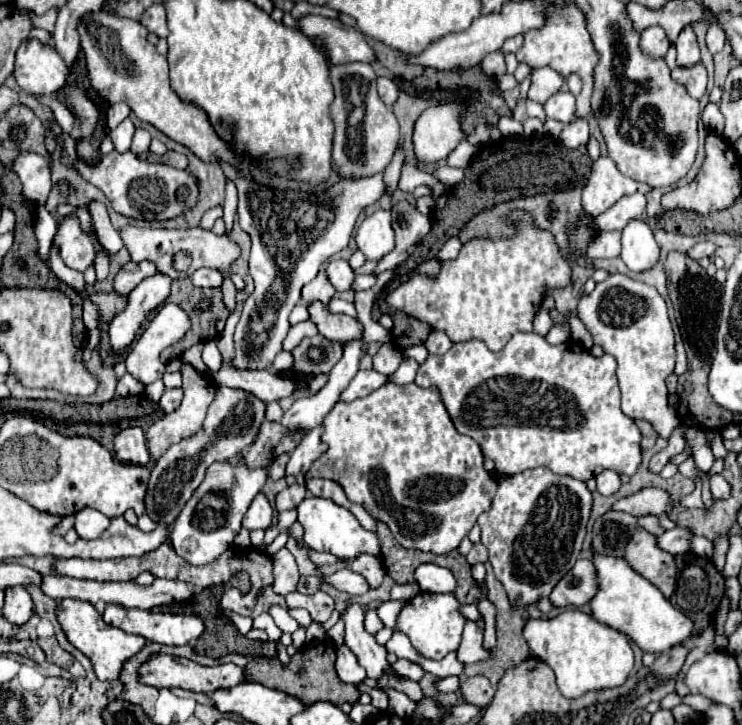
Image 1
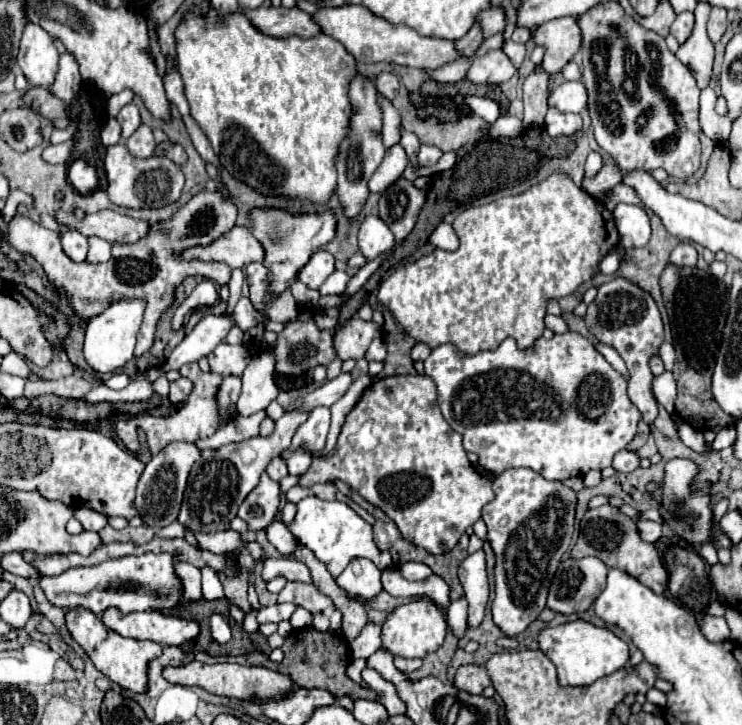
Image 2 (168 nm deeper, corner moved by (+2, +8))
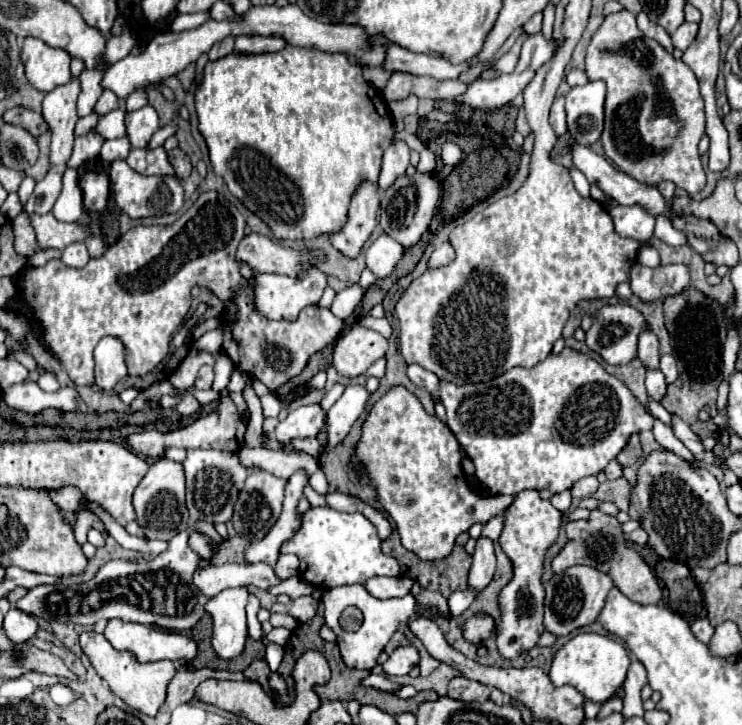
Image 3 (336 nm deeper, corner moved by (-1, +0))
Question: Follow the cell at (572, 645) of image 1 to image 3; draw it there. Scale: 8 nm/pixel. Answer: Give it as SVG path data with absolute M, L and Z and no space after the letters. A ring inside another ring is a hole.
M580 633L574 639L570 639L556 655L552 661L552 669L550 669L550 681L556 687L562 685L572 685L574 689L578 689L588 701L594 703L604 703L610 697L616 695L616 691L624 685L626 673L630 667L630 657L626 653L626 649L616 643L614 639L608 639L604 635L596 635L596 633Z

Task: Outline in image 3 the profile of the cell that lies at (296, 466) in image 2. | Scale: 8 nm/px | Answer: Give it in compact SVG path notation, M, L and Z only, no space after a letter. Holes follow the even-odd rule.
M242 447L238 451L238 461L244 467L256 467L256 469L264 469L276 477L290 477L296 469L306 469L308 475L312 475L314 471L318 471L318 459L300 451L296 455L288 455L284 451L272 451L272 449L264 449L264 447Z

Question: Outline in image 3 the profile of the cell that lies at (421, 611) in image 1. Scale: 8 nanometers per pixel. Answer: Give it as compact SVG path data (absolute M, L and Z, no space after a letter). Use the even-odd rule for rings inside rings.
M414 645L398 647L388 657L388 661L382 665L382 669L384 669L386 675L408 675L410 669L414 665L418 665L418 661L420 661L420 655L418 655L418 651L416 651Z

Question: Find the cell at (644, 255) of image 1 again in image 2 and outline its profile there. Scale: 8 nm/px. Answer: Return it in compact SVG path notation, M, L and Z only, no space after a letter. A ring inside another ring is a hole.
M617 205L613 211L615 225L619 231L619 245L625 249L641 249L651 239L649 215L637 205Z

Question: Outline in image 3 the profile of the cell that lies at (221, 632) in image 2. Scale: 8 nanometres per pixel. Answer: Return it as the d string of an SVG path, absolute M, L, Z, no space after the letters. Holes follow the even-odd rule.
M244 587L224 589L206 603L206 611L214 619L212 647L222 659L234 659L244 651L248 641L246 603L248 591Z

